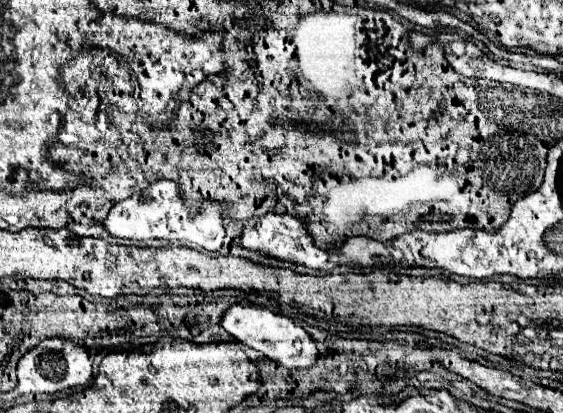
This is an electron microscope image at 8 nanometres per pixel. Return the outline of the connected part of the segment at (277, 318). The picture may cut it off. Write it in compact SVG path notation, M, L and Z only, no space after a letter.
M235 305L235 307L227 309L227 315L221 319L221 327L225 331L229 331L229 335L233 335L239 343L265 353L271 361L275 361L287 369L307 369L307 367L315 365L315 361L321 357L315 341L301 325L297 325L293 319L289 319L281 313L273 313L265 307Z

